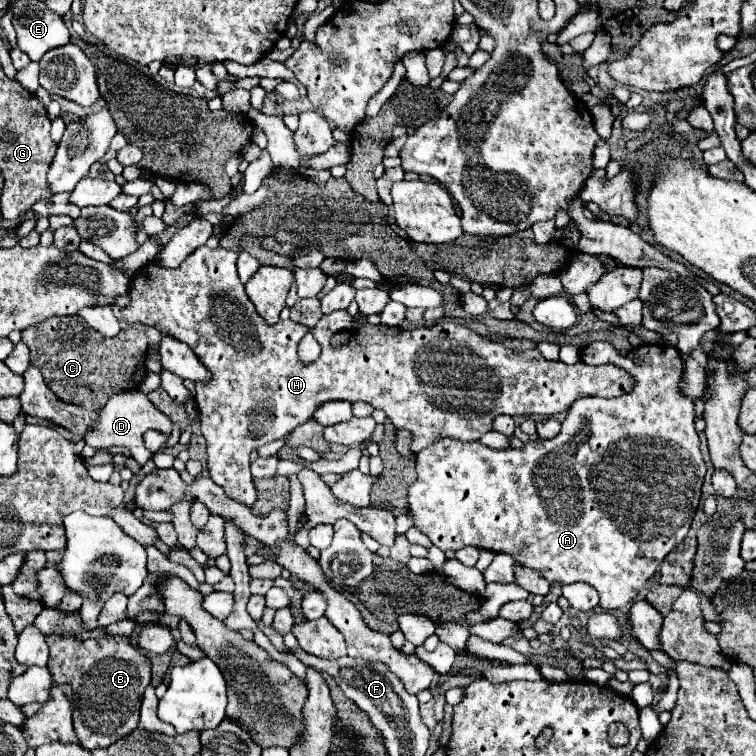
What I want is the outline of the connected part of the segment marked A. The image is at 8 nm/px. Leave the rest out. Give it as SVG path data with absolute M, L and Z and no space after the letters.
M592 341L582 349L582 361L594 366L607 363L620 365L628 373L634 375L636 387L632 389L632 393L616 397L616 399L598 399L598 397L576 399L574 405L568 409L568 415L562 423L562 431L554 439L548 439L548 441L538 439L538 441L526 443L524 449L510 447L504 451L496 451L496 449L484 447L478 441L472 441L472 443L454 441L454 439L436 441L430 447L426 447L424 451L420 451L416 457L418 479L408 489L408 501L410 501L410 511L414 515L414 521L416 521L416 529L420 529L424 535L428 535L430 541L436 547L440 547L442 551L448 551L448 549L458 551L464 545L474 545L478 549L488 549L494 553L500 553L500 551L510 553L516 563L522 563L530 569L536 569L550 583L554 583L554 581L560 581L560 583L586 581L586 583L590 583L600 593L600 607L612 611L612 609L620 609L626 603L634 601L638 597L638 591L656 573L660 563L664 561L664 557L676 545L680 545L684 541L684 537L688 535L692 517L694 517L698 501L700 501L700 487L702 487L702 481L706 475L706 465L704 465L704 459L700 453L698 433L694 431L694 403L690 399L684 399L678 391L678 383L680 383L682 371L684 371L684 361L682 361L676 347L666 345L666 343L662 347L660 345L642 345L634 353L620 355L616 351L616 347L610 343Z

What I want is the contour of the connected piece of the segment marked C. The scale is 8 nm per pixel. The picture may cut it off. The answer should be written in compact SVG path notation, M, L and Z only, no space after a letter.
M78 315L52 317L40 325L24 329L22 341L30 347L30 363L42 371L54 395L90 411L98 411L112 391L138 387L146 375L144 361L148 353L148 337L136 327L106 339Z

